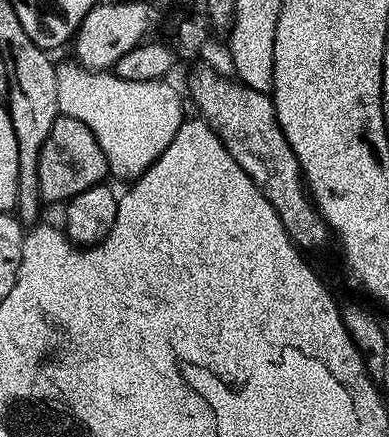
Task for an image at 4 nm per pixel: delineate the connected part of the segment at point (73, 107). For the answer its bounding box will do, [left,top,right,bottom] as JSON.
[57,61,181,181]

